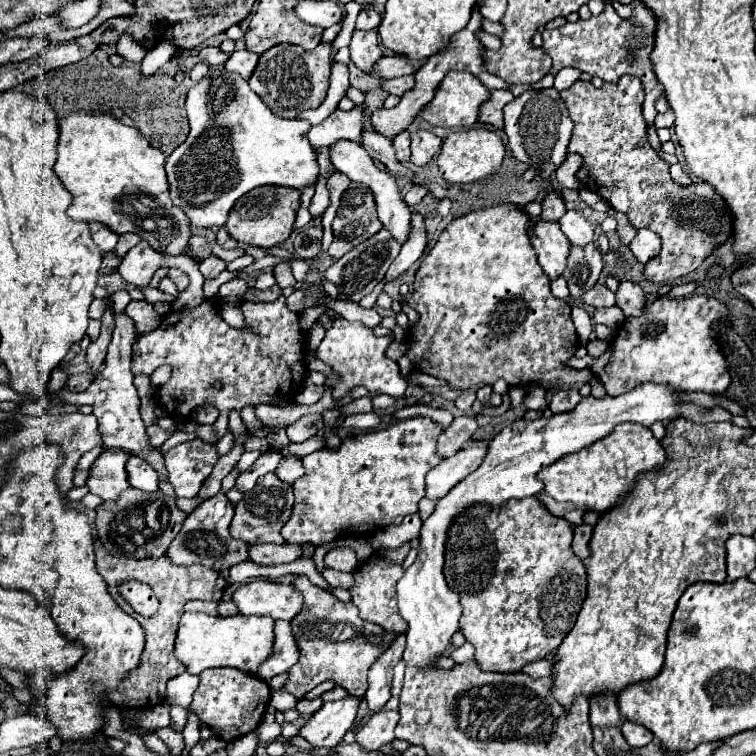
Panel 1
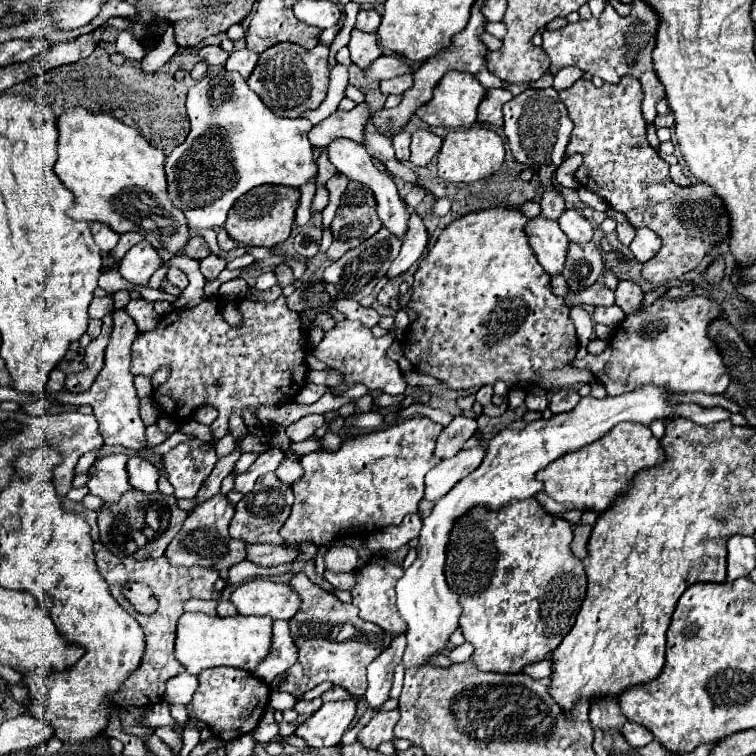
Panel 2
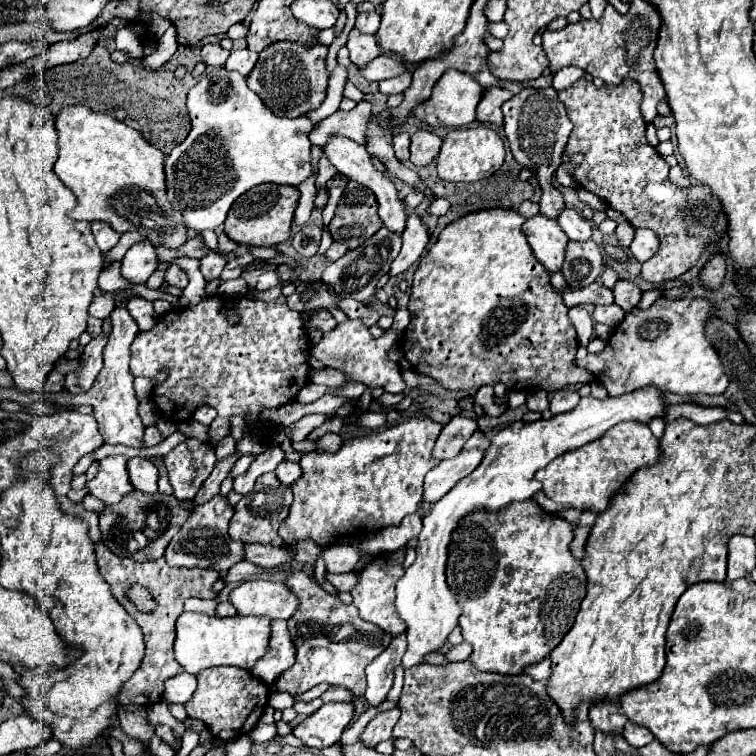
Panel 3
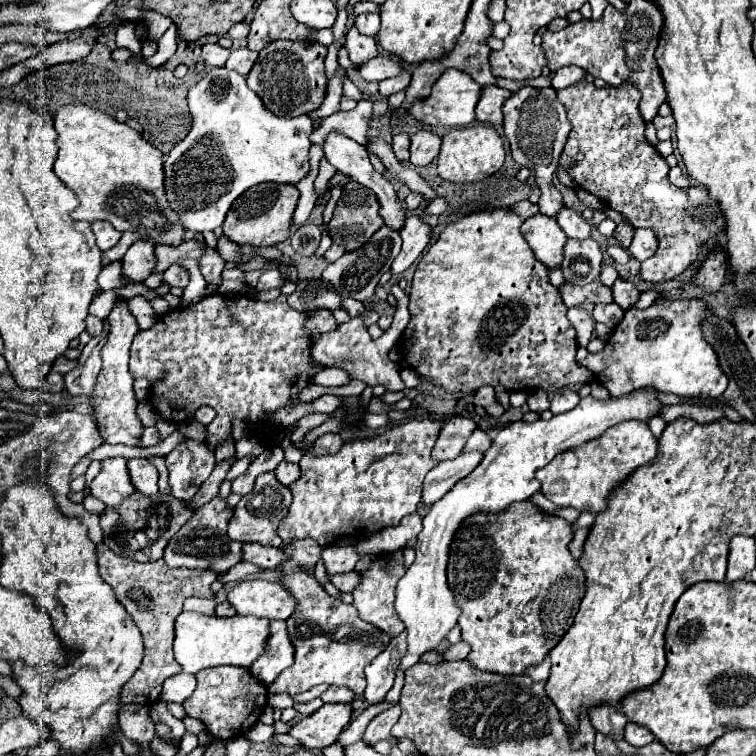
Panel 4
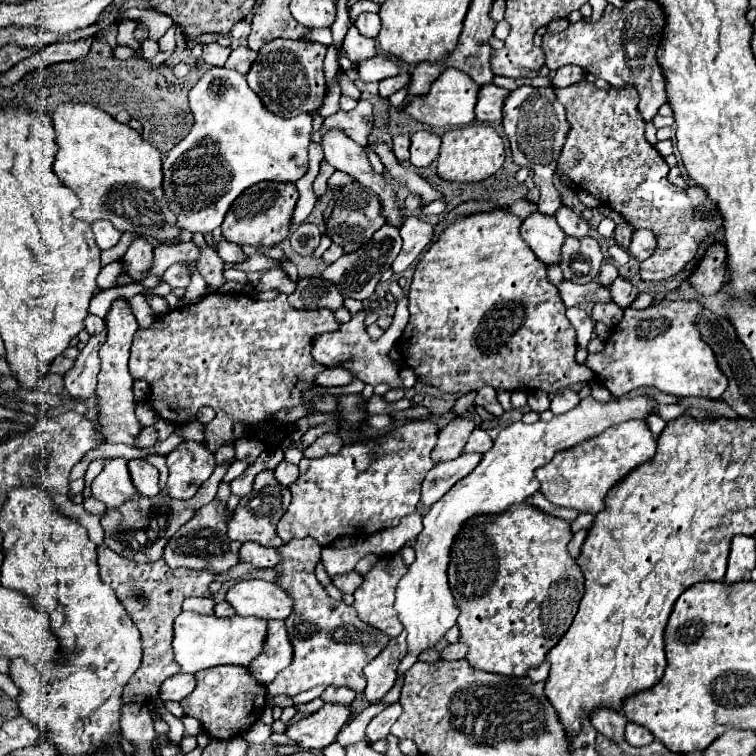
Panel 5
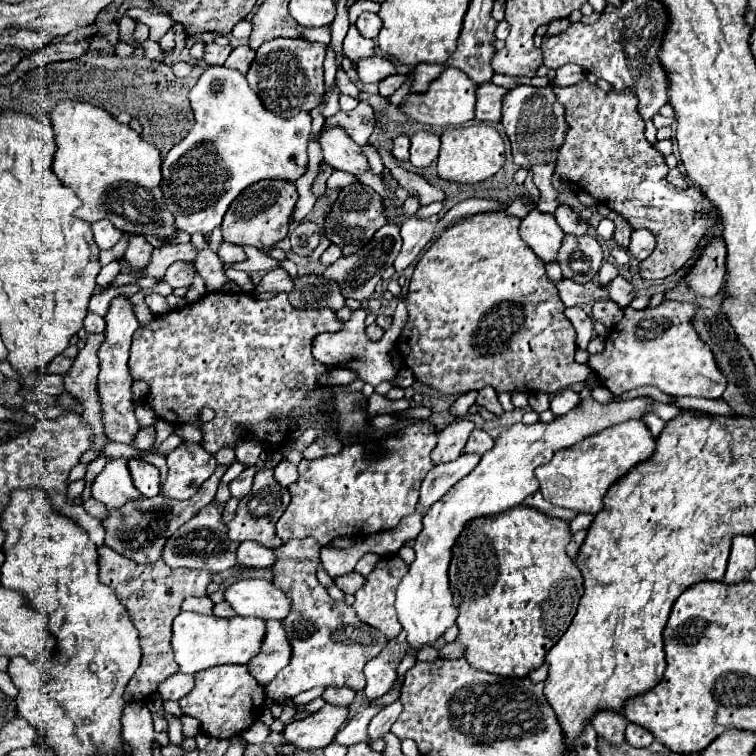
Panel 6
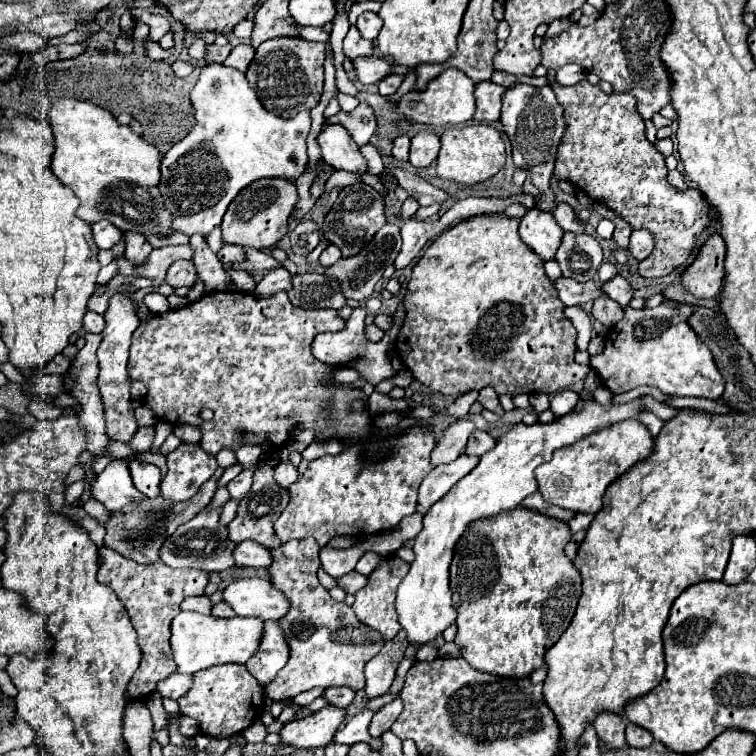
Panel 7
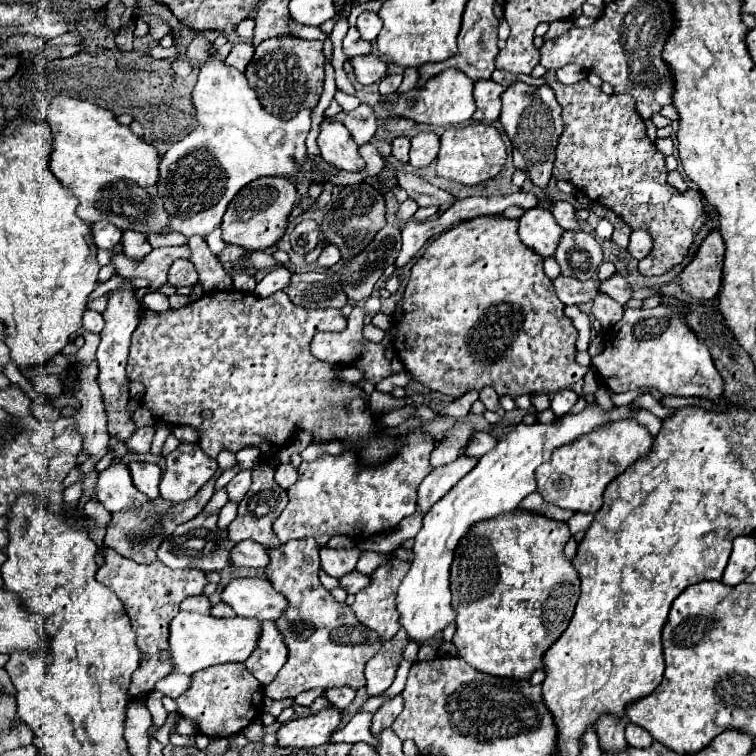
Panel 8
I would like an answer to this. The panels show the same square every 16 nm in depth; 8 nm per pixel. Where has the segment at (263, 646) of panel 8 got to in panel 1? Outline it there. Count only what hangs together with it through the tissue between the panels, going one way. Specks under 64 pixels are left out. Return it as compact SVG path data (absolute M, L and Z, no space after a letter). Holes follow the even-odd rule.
M278 620L276 622L274 654L262 664L262 668L260 668L260 672L256 676L268 682L270 676L278 676L282 672L288 672L296 664L298 658L300 658L300 648L296 648L296 640L292 636L290 622Z

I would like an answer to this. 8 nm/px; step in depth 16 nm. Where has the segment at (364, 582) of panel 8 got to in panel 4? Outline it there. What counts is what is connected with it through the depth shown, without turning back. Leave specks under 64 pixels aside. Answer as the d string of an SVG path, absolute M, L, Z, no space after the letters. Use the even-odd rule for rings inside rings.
M348 572L348 574L328 574L328 580L340 590L340 592L352 592L356 588L356 584L360 582L358 572Z

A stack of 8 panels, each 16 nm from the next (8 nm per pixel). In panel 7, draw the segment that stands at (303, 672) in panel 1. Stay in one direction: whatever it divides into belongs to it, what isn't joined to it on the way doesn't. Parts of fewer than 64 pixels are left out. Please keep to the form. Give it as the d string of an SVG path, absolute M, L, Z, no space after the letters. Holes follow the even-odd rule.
M290 540L272 554L274 562L268 568L272 584L280 588L292 604L290 612L280 620L290 644L290 662L278 672L270 686L264 688L266 696L272 700L294 698L316 686L348 686L352 690L362 690L366 684L362 676L364 664L382 650L386 642L384 636L362 624L350 606L336 602L318 582L316 570L320 566L320 546L316 540Z

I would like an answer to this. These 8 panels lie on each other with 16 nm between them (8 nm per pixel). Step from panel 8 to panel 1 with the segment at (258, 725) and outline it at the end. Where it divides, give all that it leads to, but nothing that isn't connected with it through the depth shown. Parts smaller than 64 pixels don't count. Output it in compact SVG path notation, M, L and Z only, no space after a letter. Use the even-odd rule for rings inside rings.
M261 722L261 724L256 729L256 732L258 734L260 743L269 743L281 736L281 730L281 726L277 722L272 724Z

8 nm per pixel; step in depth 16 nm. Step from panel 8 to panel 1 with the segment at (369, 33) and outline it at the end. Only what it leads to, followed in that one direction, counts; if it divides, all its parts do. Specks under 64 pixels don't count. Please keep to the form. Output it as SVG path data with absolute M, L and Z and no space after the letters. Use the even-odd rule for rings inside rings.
M364 8L360 14L358 14L358 20L356 20L356 30L372 30L380 24L380 12L376 8Z

